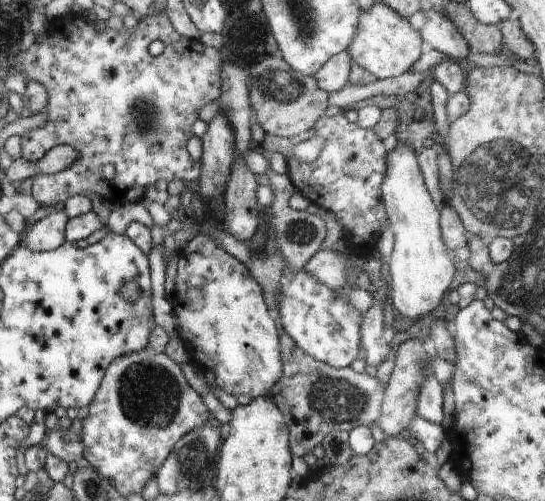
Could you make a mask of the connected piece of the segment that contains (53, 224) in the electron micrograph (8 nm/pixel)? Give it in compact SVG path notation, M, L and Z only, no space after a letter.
M64 210L51 213L22 234L22 243L35 252L55 250L65 242L67 221L69 218Z

